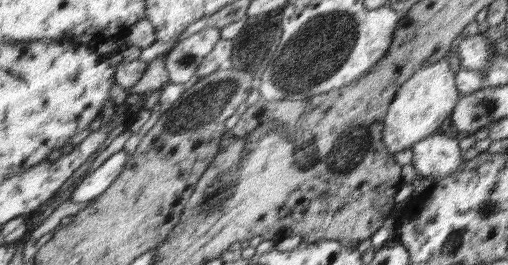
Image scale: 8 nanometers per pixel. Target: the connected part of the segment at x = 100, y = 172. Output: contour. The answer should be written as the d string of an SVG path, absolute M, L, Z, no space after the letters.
M124 149L110 155L106 159L106 163L92 172L75 189L70 200L76 203L97 201L114 184L114 179L121 176L122 171L120 169L122 169L124 163L127 163L127 159L127 153Z

